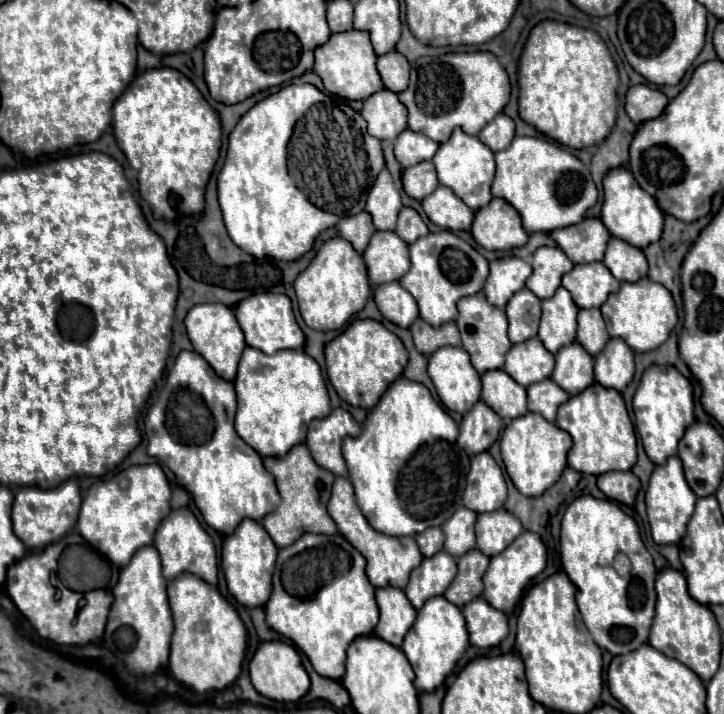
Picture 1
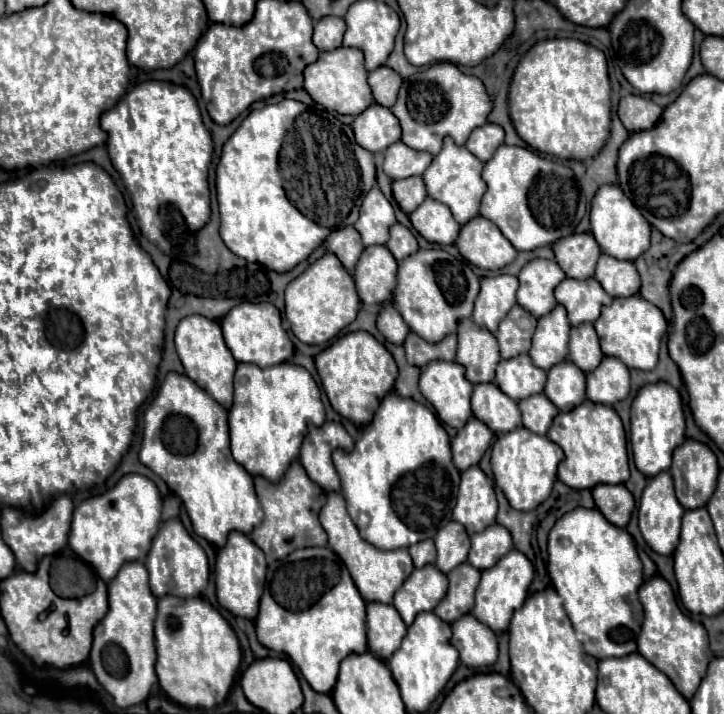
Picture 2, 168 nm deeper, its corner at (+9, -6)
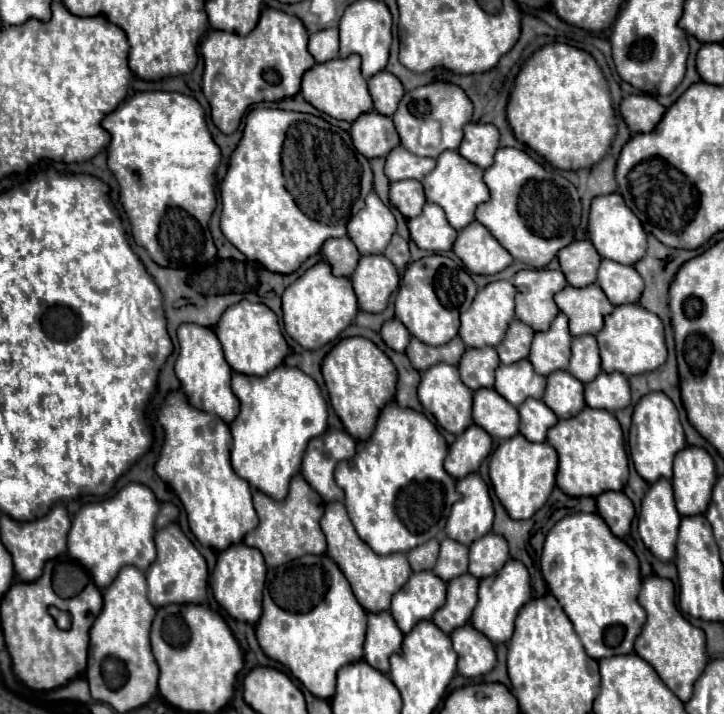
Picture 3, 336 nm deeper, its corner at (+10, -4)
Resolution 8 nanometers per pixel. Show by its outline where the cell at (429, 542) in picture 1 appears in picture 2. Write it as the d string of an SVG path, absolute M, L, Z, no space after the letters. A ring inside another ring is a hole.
M421 540L421 542L413 544L413 546L409 546L409 554L413 558L415 568L433 564L435 562L435 546L433 546L433 540Z

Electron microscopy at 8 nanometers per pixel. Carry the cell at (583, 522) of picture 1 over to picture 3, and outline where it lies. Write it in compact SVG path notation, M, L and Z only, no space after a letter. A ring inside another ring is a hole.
M576 512L564 516L548 532L542 550L542 576L562 610L574 624L590 658L630 654L644 624L644 608L638 604L640 564L634 550L600 520L600 514Z

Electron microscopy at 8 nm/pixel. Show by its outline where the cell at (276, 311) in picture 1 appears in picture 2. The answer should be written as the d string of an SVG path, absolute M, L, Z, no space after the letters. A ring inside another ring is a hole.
M243 302L241 306L235 306L221 320L221 328L223 328L225 344L233 354L235 362L251 362L265 368L265 366L289 362L293 358L293 342L289 340L287 332L281 326L279 310L271 302L261 302L261 304Z

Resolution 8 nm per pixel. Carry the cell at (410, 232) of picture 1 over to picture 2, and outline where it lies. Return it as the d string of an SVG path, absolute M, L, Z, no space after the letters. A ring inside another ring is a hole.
M395 224L391 228L391 238L389 242L385 244L389 248L389 252L395 256L397 262L405 260L409 254L415 254L417 252L417 240L413 236L413 232L401 224Z

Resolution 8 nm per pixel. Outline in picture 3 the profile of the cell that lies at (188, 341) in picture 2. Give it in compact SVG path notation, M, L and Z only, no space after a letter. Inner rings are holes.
M182 324L178 328L178 342L180 342L180 354L176 358L174 370L180 384L184 386L182 390L188 394L190 404L204 412L212 412L220 416L224 422L232 422L236 418L236 412L240 410L240 402L236 400L230 388L232 368L224 360L220 340L216 340L216 334L206 326Z

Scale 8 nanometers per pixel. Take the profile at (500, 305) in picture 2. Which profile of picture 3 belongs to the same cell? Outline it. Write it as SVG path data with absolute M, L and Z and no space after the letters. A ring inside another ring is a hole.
M496 280L486 284L482 290L478 290L470 310L466 310L460 320L460 338L464 340L466 346L470 348L482 348L482 346L496 346L508 328L508 324L514 320L514 296L516 296L516 286L508 280Z

